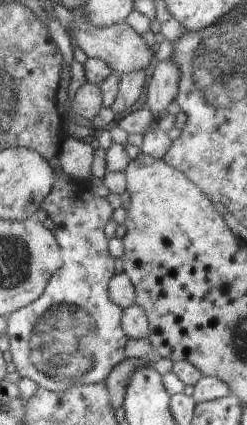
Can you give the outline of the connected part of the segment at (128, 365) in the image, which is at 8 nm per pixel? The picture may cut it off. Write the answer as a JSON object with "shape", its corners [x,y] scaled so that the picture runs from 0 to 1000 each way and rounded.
{"shape":[[[510,840],[429,887],[425,901],[445,925],[441,939],[462,962],[498,955],[506,927],[534,882],[579,859],[611,859],[611,854],[587,854],[575,845]]]}

